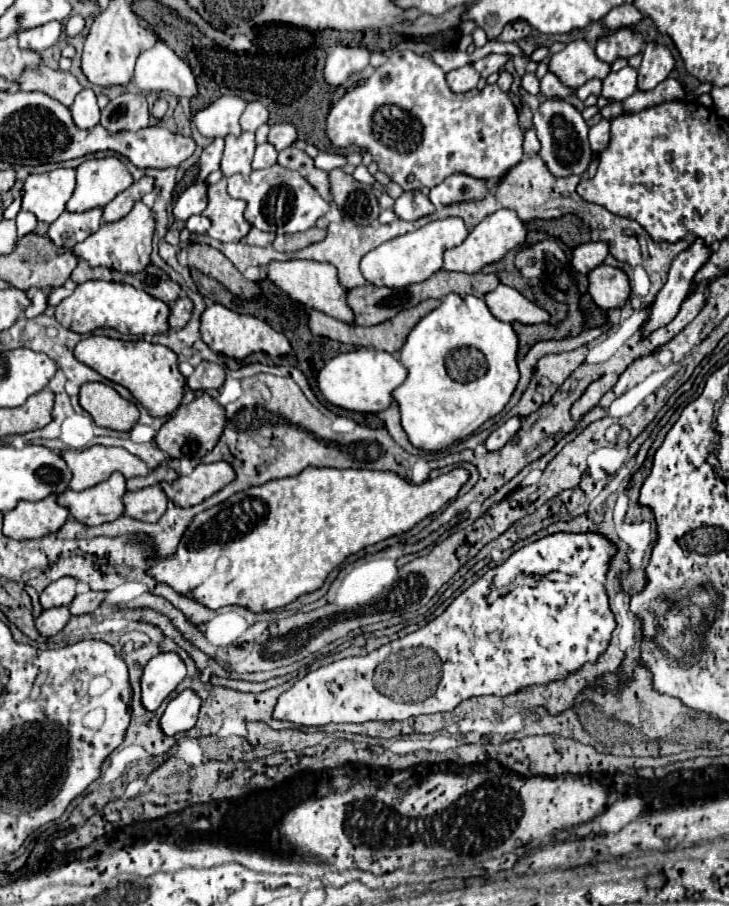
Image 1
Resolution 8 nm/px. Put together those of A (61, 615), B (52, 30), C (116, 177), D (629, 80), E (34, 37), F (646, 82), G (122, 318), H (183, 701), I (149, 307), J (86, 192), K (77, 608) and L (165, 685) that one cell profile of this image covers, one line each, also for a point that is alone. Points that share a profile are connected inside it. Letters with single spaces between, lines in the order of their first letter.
A
B E
C J
D
F
G I
H
K
L

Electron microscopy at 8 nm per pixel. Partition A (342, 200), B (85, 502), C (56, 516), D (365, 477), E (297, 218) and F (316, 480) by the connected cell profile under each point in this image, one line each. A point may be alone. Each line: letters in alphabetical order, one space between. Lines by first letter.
A
B
C
D F
E

